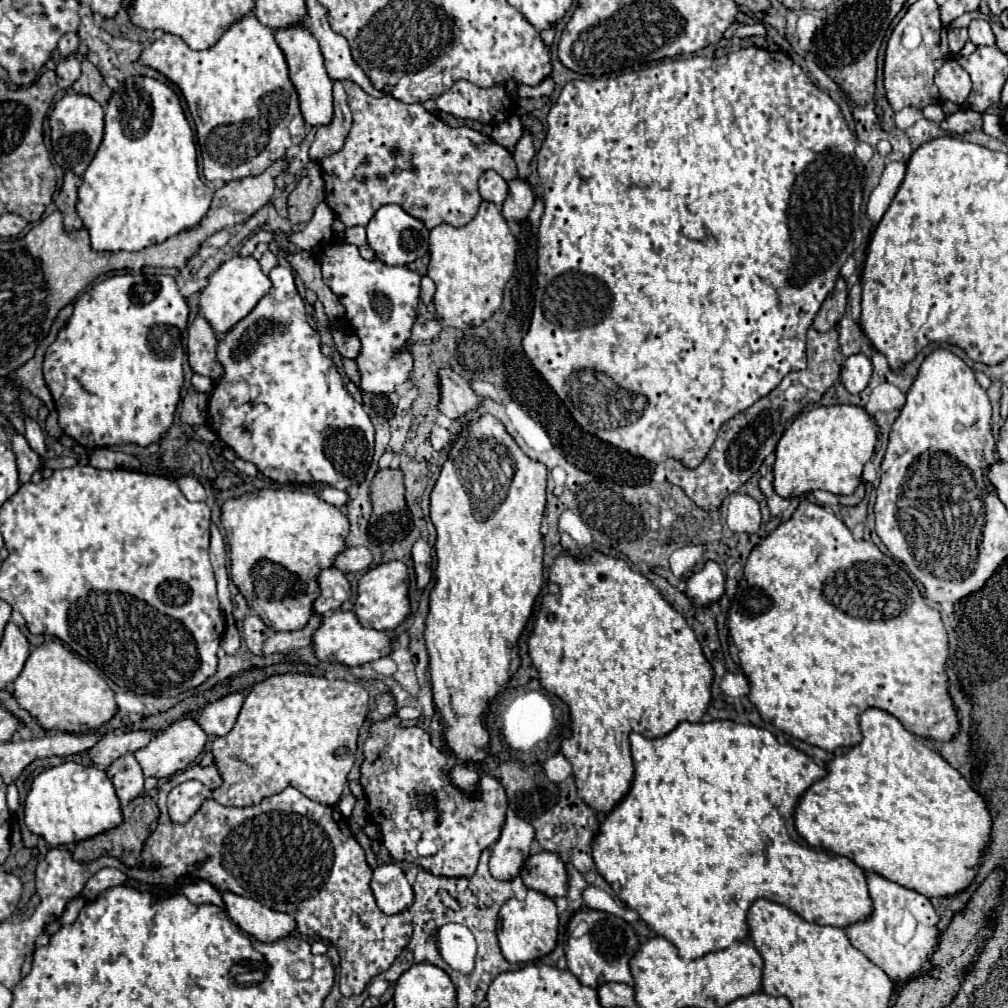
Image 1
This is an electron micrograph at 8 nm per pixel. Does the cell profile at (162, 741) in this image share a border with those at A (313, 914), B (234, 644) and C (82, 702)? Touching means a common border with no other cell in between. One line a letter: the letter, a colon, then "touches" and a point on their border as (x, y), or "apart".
A: touches (179, 771)
B: apart
C: apart

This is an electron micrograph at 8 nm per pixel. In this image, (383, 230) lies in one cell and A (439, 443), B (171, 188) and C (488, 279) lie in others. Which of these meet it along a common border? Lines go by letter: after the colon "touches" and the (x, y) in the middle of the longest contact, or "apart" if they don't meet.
A: apart
B: apart
C: touches (428, 240)

